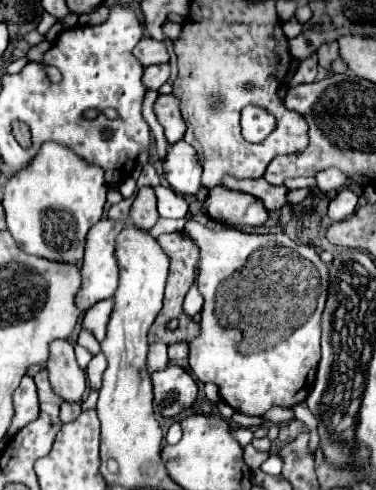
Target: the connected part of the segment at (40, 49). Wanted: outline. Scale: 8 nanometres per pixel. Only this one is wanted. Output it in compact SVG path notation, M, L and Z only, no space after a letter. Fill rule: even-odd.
M43 40L41 44L33 46L33 48L27 52L27 58L29 58L29 60L35 60L35 62L41 62L43 54L45 54L49 48L51 48L51 42L49 42L49 40Z

